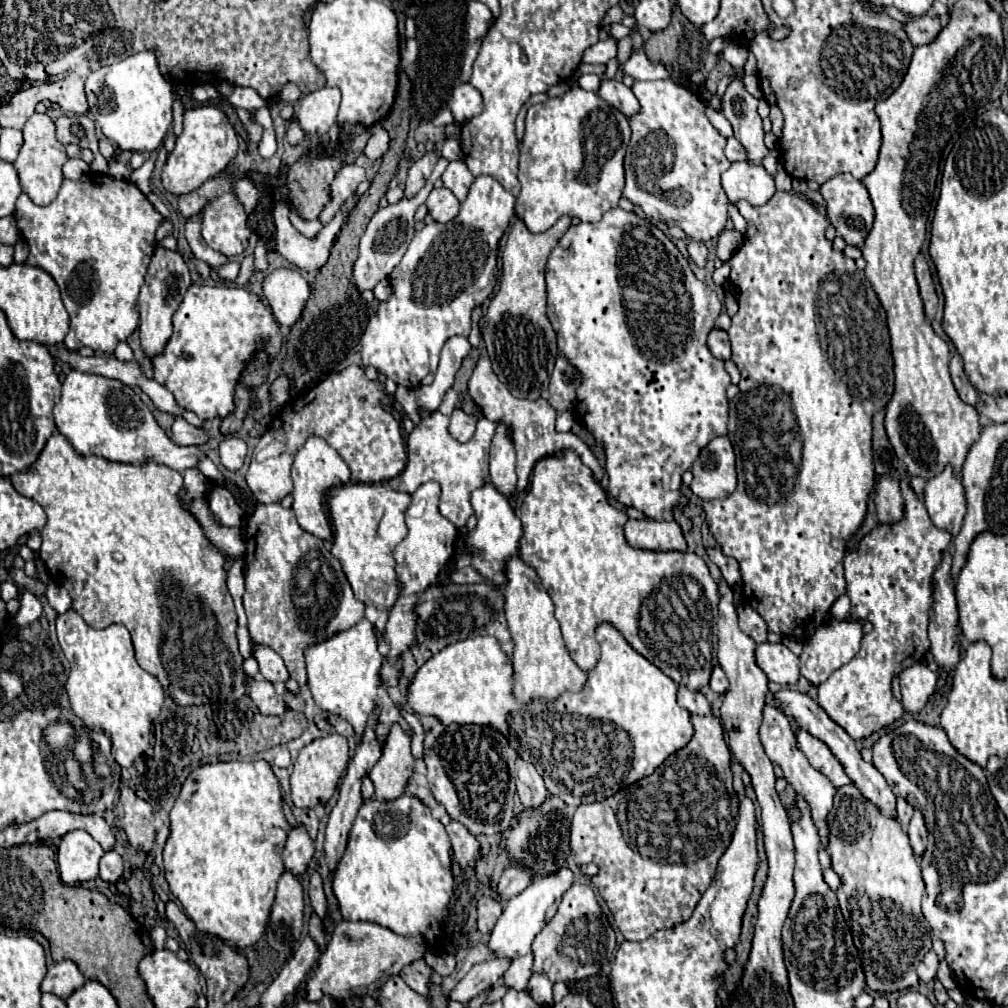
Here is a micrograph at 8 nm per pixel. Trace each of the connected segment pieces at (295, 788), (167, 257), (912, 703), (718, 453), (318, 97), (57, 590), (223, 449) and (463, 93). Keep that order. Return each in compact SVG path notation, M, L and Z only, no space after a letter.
M330 733L322 739L316 739L308 745L304 745L298 753L298 759L294 763L294 771L290 777L292 785L292 801L296 807L308 807L314 809L318 805L326 805L330 797L334 795L338 781L348 765L348 741L346 737L338 733Z
M158 249L152 255L152 261L148 265L148 273L144 277L144 285L140 289L140 341L148 357L154 357L162 353L166 341L172 335L172 315L178 309L184 291L190 287L190 271L184 263L184 259L176 251Z
M924 663L908 667L900 673L900 687L902 687L902 705L908 713L918 713L936 693L938 673L930 671Z
M728 437L712 439L692 465L692 493L704 501L724 499L736 489L736 455Z
M322 87L300 99L298 121L306 135L326 133L336 123L336 113L340 105L340 89Z
M50 583L46 595L48 595L48 605L52 609L62 609L62 611L70 609L70 595L68 595L68 591L64 587L60 587L56 583Z
M230 437L230 439L224 439L220 441L220 459L222 459L222 465L228 469L228 467L236 467L236 465L244 465L244 457L246 457L246 443L238 437Z
M458 83L452 91L448 107L456 123L466 123L468 119L482 113L482 95L470 83Z

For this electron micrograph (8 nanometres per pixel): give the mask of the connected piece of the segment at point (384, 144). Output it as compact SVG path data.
M374 123L370 129L370 139L366 143L366 149L364 149L364 155L368 159L380 159L386 151L388 151L388 143L390 143L390 137L388 137L388 131L380 125L380 123Z

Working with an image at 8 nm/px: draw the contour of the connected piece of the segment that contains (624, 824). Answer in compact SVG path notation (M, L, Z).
M692 715L690 721L694 725L690 743L670 755L650 777L624 787L620 793L600 803L580 805L572 817L570 845L576 853L576 861L578 865L598 865L600 871L592 881L600 889L614 913L618 929L628 941L644 941L652 933L674 927L692 915L700 895L710 885L716 863L730 845L736 827L738 797L732 789L732 753L726 745L722 723L716 715Z

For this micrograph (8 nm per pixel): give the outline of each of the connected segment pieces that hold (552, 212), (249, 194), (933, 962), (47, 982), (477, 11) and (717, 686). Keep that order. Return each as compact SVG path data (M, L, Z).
M580 87L568 89L562 97L548 97L548 101L528 107L526 133L520 143L518 181L522 191L516 197L516 213L526 227L532 233L542 233L562 215L598 223L622 197L628 141L628 117L596 93Z
M242 177L240 181L236 181L234 191L236 191L240 203L244 205L244 209L246 209L248 213L252 213L254 207L256 207L256 203L258 203L258 195L260 195L260 191L254 187L254 183L252 183L250 179Z
M928 951L924 955L924 959L918 963L918 969L916 971L918 971L920 981L930 983L930 981L936 979L936 969L938 969L938 957L936 957L934 951Z
M66 959L66 961L54 963L52 967L48 967L48 973L42 981L42 991L54 993L54 995L66 999L72 991L82 987L84 981L86 981L86 977L80 973L78 965L74 961Z
M470 1L466 7L466 39L472 43L486 35L492 23L490 9L480 1Z
M716 665L716 669L712 671L712 679L710 679L710 689L716 693L726 693L728 691L728 679L720 665Z

